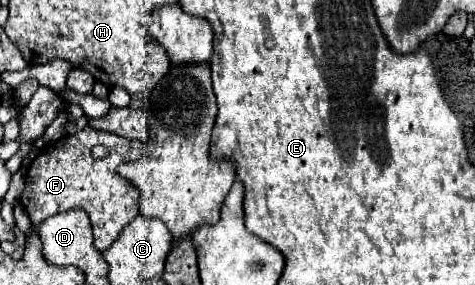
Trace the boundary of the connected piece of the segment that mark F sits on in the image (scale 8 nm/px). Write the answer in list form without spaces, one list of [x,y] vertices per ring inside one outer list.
[[[85,127],[73,135],[67,135],[55,145],[45,147],[27,169],[25,189],[21,193],[21,205],[37,227],[51,215],[83,209],[87,211],[93,227],[93,243],[103,253],[121,235],[121,231],[139,213],[139,191],[117,175],[117,167],[127,161],[137,161],[145,155],[145,147],[139,141],[127,141],[107,131]]]

